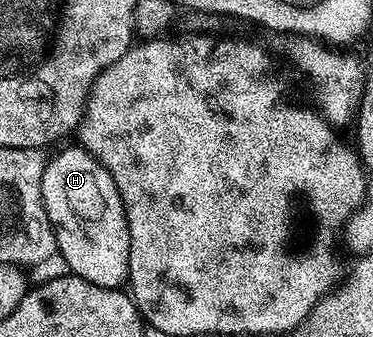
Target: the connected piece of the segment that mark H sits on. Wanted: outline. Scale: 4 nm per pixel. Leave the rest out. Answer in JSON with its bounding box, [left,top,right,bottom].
[41,146,129,288]

